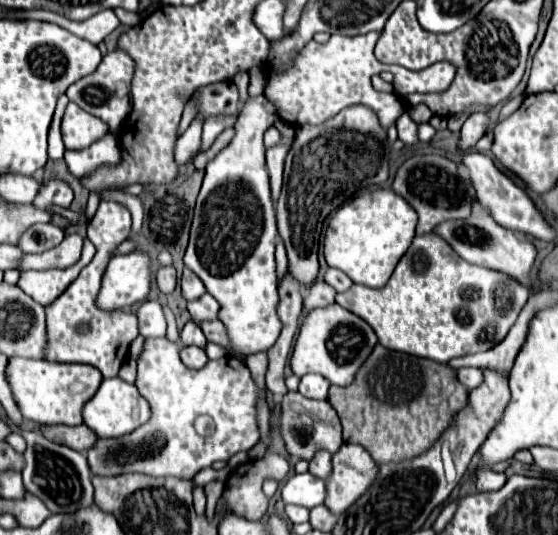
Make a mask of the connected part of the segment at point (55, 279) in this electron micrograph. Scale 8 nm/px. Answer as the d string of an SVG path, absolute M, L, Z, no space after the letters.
M85 239L81 259L67 269L47 269L47 271L23 271L19 287L41 305L51 305L79 275L81 269L90 263L95 255L95 245Z

